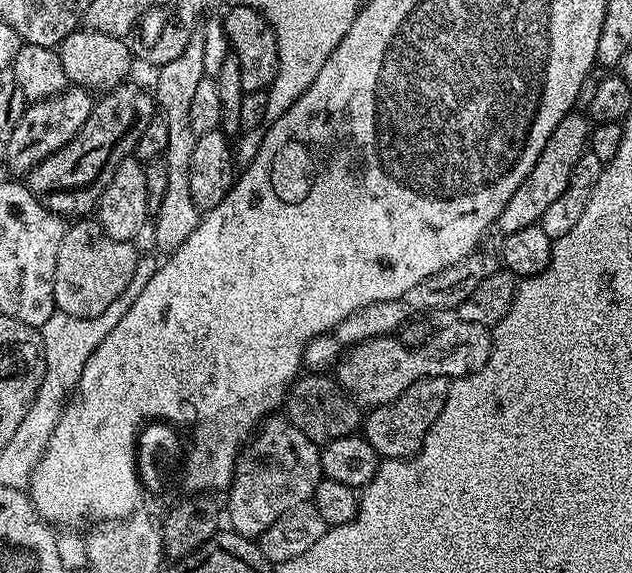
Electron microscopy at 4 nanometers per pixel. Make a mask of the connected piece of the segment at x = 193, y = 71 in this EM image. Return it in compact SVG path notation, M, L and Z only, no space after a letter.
M196 33L188 41L188 49L184 49L184 53L180 53L180 57L168 61L168 65L157 68L156 74L158 74L158 80L155 81L154 87L152 86L152 94L156 100L157 110L160 112L160 118L168 125L168 149L164 156L168 165L168 186L164 191L164 201L156 205L152 227L154 223L155 245L163 247L164 252L171 253L177 250L180 245L184 245L184 241L188 241L188 237L192 237L192 233L198 228L200 222L198 206L196 201L192 201L192 185L188 185L188 177L192 169L192 149L196 149L199 135L192 129L192 120L188 117L191 115L192 96L200 86L200 81L207 78L204 73L204 37L202 34Z

